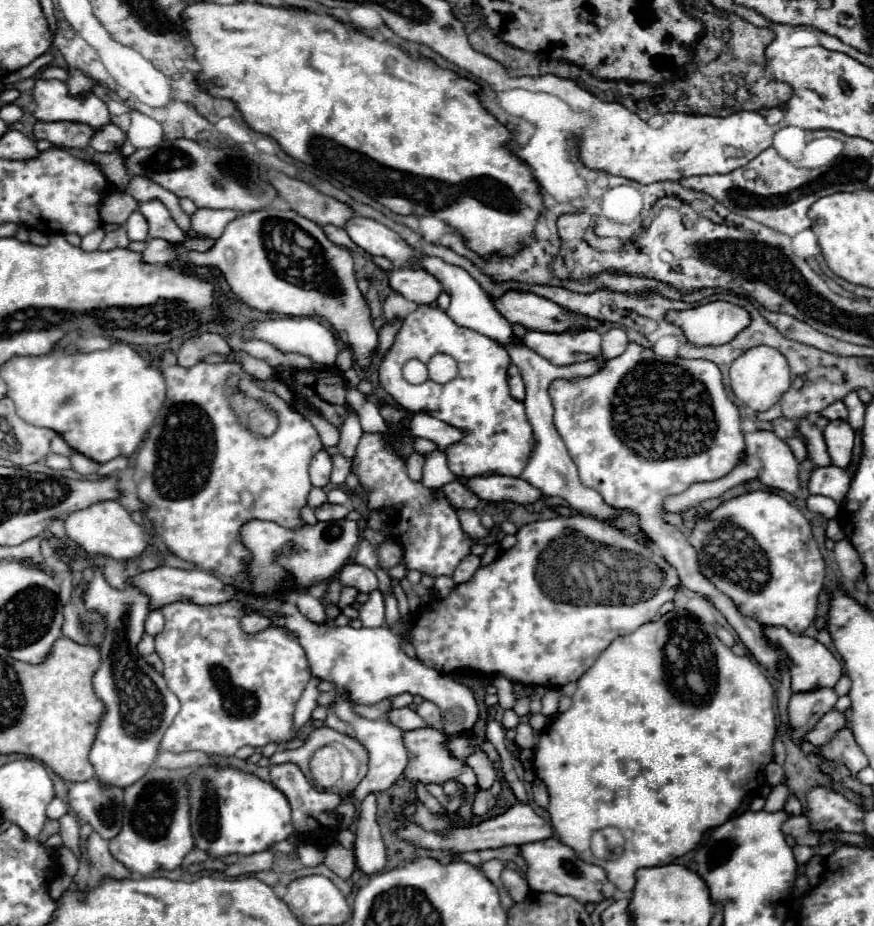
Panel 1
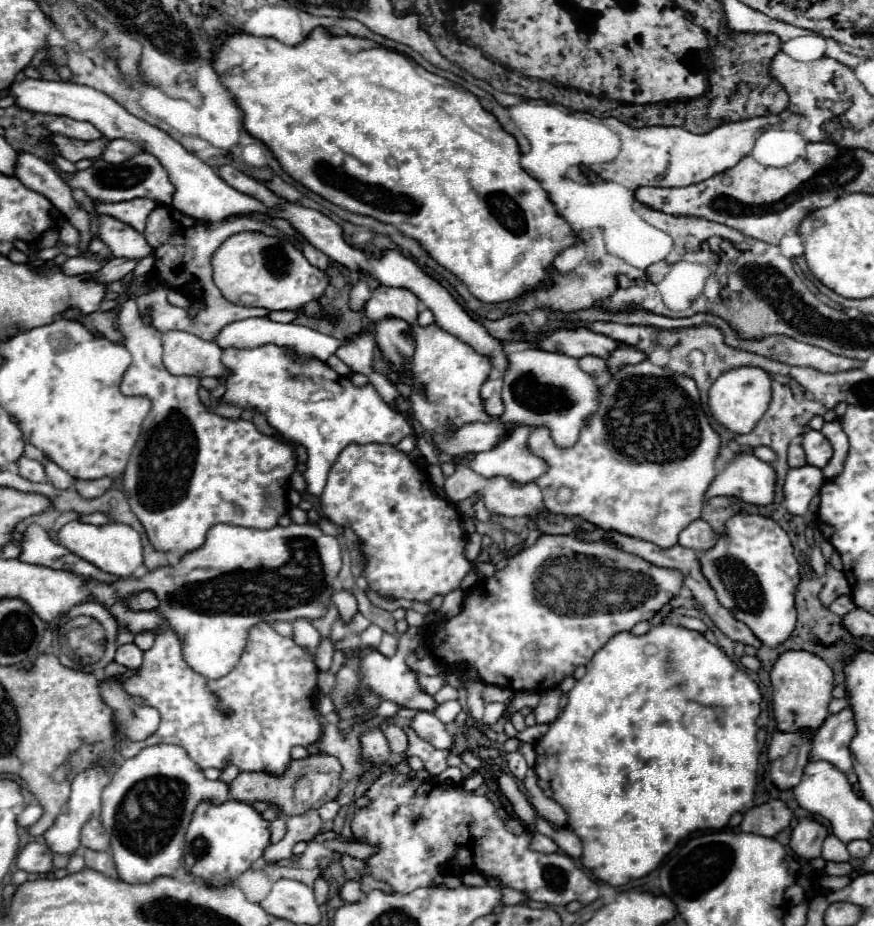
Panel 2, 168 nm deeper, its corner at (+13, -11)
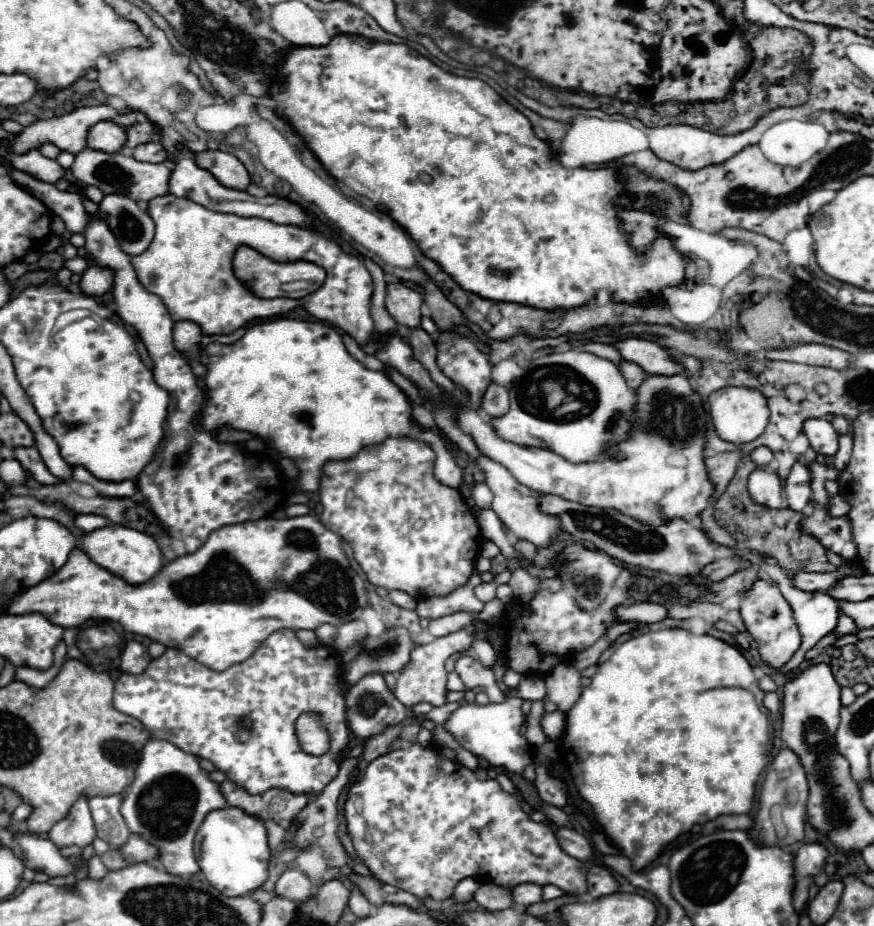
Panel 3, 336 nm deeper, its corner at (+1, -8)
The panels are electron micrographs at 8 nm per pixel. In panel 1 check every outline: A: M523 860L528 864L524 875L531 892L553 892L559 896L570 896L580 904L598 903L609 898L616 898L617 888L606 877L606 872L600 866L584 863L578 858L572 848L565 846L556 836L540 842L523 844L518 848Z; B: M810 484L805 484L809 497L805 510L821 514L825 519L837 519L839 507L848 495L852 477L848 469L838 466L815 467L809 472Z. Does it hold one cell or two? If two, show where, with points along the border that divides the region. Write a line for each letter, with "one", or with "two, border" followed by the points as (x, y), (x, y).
A: one
B: two, border (809, 495), (816, 493), (826, 495), (839, 506)

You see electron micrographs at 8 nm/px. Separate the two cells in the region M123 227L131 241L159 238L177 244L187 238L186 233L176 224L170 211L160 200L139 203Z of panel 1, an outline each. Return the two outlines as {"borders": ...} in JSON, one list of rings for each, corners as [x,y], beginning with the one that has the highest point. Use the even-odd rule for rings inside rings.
{"borders":[[[[150,200],[150,202],[139,203],[139,212],[146,217],[149,225],[149,239],[167,240],[172,244],[182,242],[187,238],[186,233],[176,224],[170,211],[160,200]]],[[[137,209],[130,214],[123,227],[131,241],[147,241],[149,239],[148,221],[146,221],[146,217],[142,215],[142,212]]]]}

